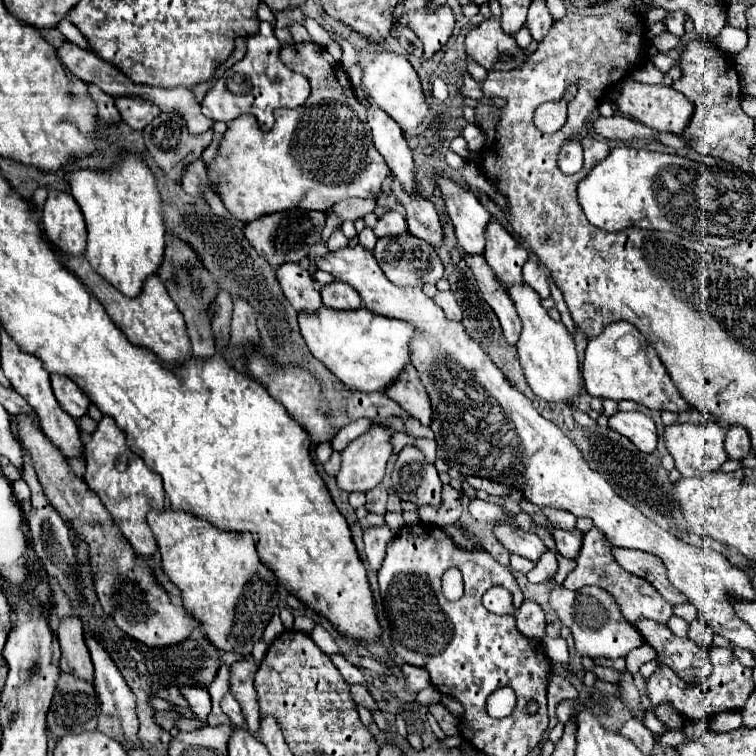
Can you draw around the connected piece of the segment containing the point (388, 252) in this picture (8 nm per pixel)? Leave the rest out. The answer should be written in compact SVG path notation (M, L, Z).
M401 234L401 236L389 236L389 238L379 238L377 246L373 250L375 260L379 262L381 270L385 276L397 284L397 286L417 286L421 288L423 284L437 284L439 278L443 278L443 264L433 250L431 244L425 244L425 240L417 240L415 236Z

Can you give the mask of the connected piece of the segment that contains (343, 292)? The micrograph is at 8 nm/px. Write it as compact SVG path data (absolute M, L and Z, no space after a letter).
M335 280L333 284L323 286L321 296L323 296L323 304L327 308L333 308L333 310L357 310L357 308L361 308L361 298L359 298L357 290L345 282Z

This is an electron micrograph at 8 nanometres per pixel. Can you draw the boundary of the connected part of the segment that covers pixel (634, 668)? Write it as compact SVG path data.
M643 644L638 648L631 650L625 657L626 660L626 670L631 672L633 676L639 672L639 668L645 664L645 662L651 662L651 660L656 660L657 654L649 644Z

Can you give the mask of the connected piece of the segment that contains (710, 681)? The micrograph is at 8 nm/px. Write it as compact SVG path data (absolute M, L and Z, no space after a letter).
M711 648L711 660L713 660L713 672L702 684L685 686L685 682L677 678L677 674L667 668L659 666L653 676L647 680L647 694L651 698L651 704L657 706L661 702L671 702L675 710L689 718L689 720L701 720L701 718L713 718L717 712L727 710L743 710L749 694L753 692L753 680L751 680L751 668L745 668L733 650L729 648Z

